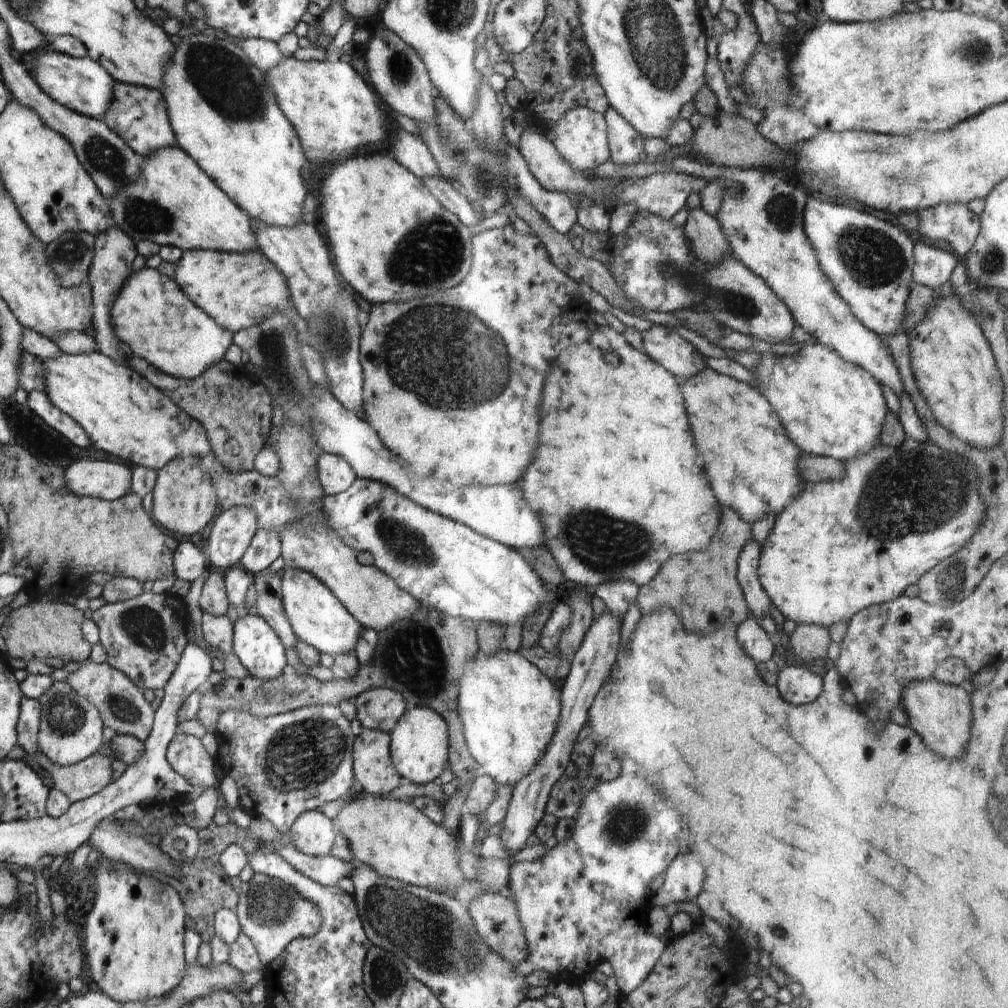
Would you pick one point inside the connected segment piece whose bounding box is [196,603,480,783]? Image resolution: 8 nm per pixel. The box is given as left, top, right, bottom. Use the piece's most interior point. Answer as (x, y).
(423, 664)

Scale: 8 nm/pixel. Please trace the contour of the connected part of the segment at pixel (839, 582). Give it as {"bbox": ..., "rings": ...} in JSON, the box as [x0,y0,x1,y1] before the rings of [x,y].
{"bbox":[758,437,985,629],"rings":[[[906,437],[895,447],[878,442],[869,451],[845,460],[843,463],[845,472],[841,479],[807,483],[803,491],[797,497],[794,497],[780,511],[780,514],[777,514],[771,533],[761,544],[760,564],[758,567],[760,584],[764,592],[768,594],[771,604],[774,604],[780,610],[792,626],[816,624],[828,629],[834,622],[850,620],[852,616],[862,609],[894,600],[897,596],[904,593],[910,584],[917,584],[920,577],[924,576],[940,561],[959,551],[975,534],[985,515],[985,504],[978,492],[979,482],[970,466],[969,460],[954,451],[940,448],[930,439],[919,443],[910,437]]]}

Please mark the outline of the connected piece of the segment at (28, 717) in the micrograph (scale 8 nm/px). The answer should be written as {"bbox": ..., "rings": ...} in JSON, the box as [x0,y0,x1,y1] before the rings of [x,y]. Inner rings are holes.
{"bbox":[19,698,41,754],"rings":[[[23,698],[19,720],[19,745],[28,754],[34,754],[36,749],[39,749],[37,740],[41,714],[39,699]]]}

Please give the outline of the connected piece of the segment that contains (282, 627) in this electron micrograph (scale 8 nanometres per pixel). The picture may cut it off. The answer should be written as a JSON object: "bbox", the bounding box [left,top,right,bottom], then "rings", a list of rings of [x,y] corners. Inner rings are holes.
{"bbox":[253,570,298,649],"rings":[[[267,570],[254,575],[257,592],[253,611],[260,615],[280,637],[286,649],[296,647],[298,642],[281,603],[282,570],[270,574]]]}

